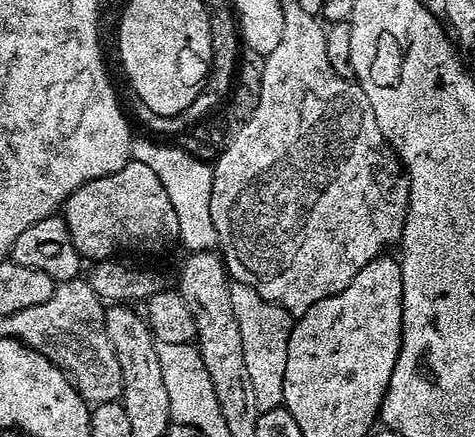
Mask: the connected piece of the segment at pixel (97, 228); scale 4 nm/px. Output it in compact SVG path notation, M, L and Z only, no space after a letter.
M134 159L127 162L125 167L105 175L101 179L93 179L67 198L65 202L65 220L73 243L77 247L80 257L90 259L92 262L106 261L116 255L123 255L126 249L132 249L135 253L147 253L150 249L163 249L172 240L178 238L177 211L173 211L173 203L169 203L169 195L157 179L157 175L145 163Z

